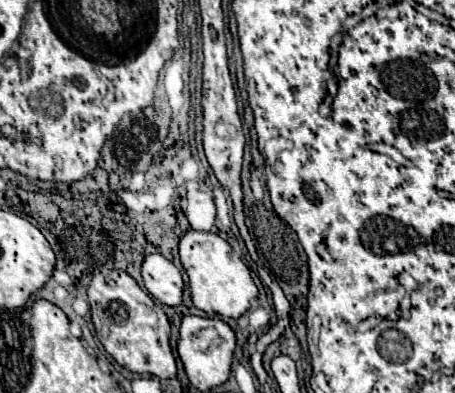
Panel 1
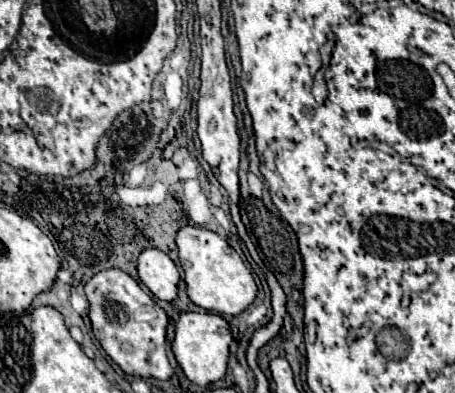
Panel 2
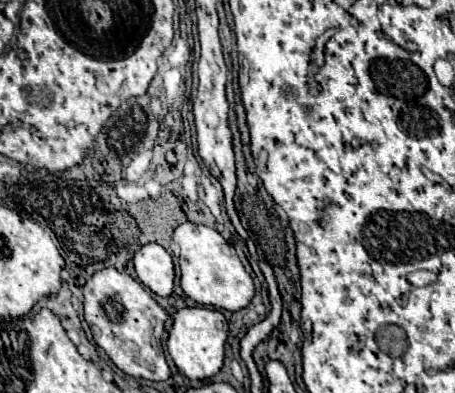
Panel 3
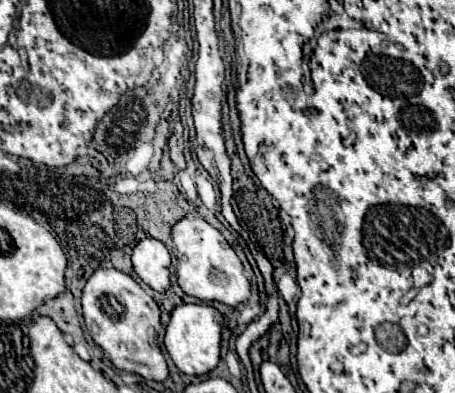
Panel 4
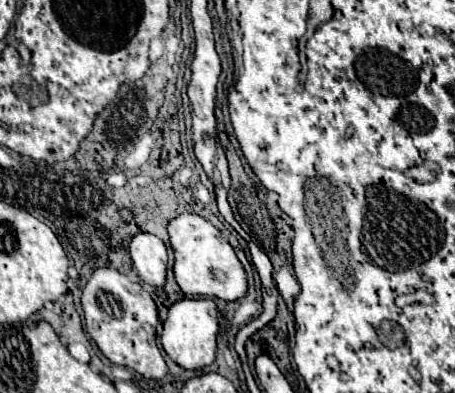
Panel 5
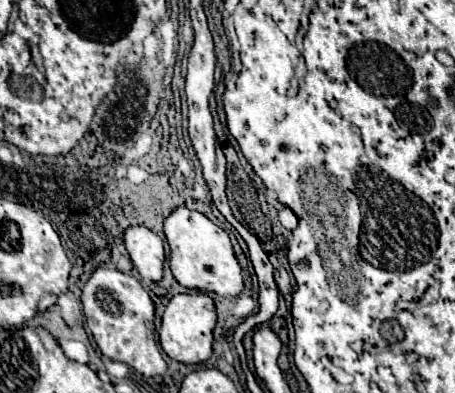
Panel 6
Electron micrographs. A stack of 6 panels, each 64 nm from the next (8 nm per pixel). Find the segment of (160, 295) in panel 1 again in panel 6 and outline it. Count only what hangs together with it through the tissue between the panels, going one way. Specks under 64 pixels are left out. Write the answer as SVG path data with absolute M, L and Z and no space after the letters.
M130 226L124 232L124 244L138 274L146 280L158 282L162 278L164 262L162 240L146 226Z

